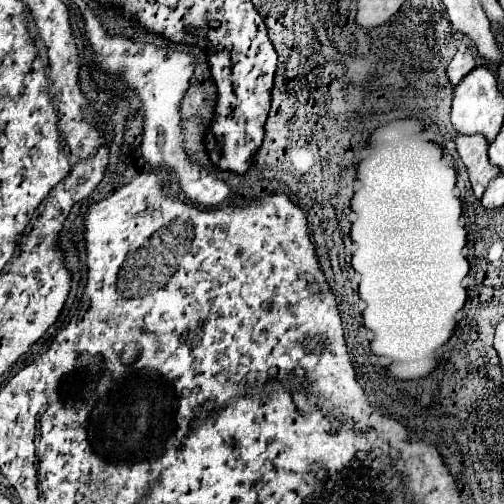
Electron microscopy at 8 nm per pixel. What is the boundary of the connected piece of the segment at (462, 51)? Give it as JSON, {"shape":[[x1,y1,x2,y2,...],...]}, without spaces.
{"shape":[[462,45,458,49,458,53,452,57,452,61,448,63,448,67,446,67,446,77,448,77,450,85,456,87,462,81,462,77,468,75,474,67,476,67,474,53,466,45]]}

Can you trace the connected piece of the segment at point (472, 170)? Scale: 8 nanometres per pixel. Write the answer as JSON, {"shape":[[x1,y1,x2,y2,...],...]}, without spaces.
{"shape":[[458,135,456,137,456,151,468,169,474,197,480,199,484,195,488,183,500,173,488,161,488,155,486,155,488,143,482,135]]}

